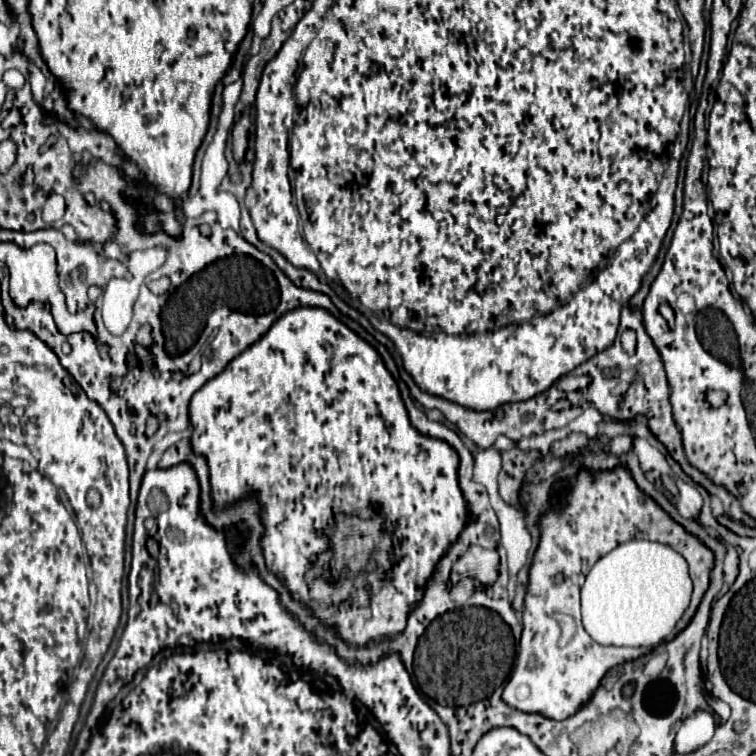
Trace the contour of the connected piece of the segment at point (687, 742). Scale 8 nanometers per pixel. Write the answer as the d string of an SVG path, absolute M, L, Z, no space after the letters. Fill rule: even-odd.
M699 710L697 714L693 714L691 718L687 718L681 726L681 730L677 732L675 738L675 748L679 754L687 754L693 752L697 748L701 748L703 744L707 744L715 734L715 722L713 718Z

